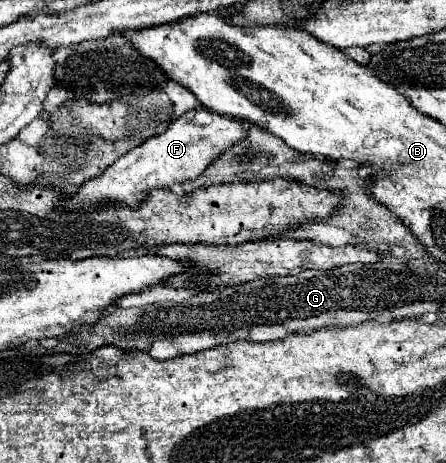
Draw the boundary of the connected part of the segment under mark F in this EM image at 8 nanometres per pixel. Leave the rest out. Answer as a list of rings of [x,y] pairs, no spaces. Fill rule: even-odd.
[[[198,106],[180,118],[174,118],[170,126],[134,150],[126,152],[112,164],[102,176],[88,180],[70,200],[66,200],[68,210],[96,210],[104,208],[104,202],[126,202],[132,208],[138,206],[140,200],[146,198],[148,190],[154,188],[170,188],[172,184],[198,178],[226,148],[244,140],[248,128],[244,120],[222,116],[210,112],[204,106]]]

